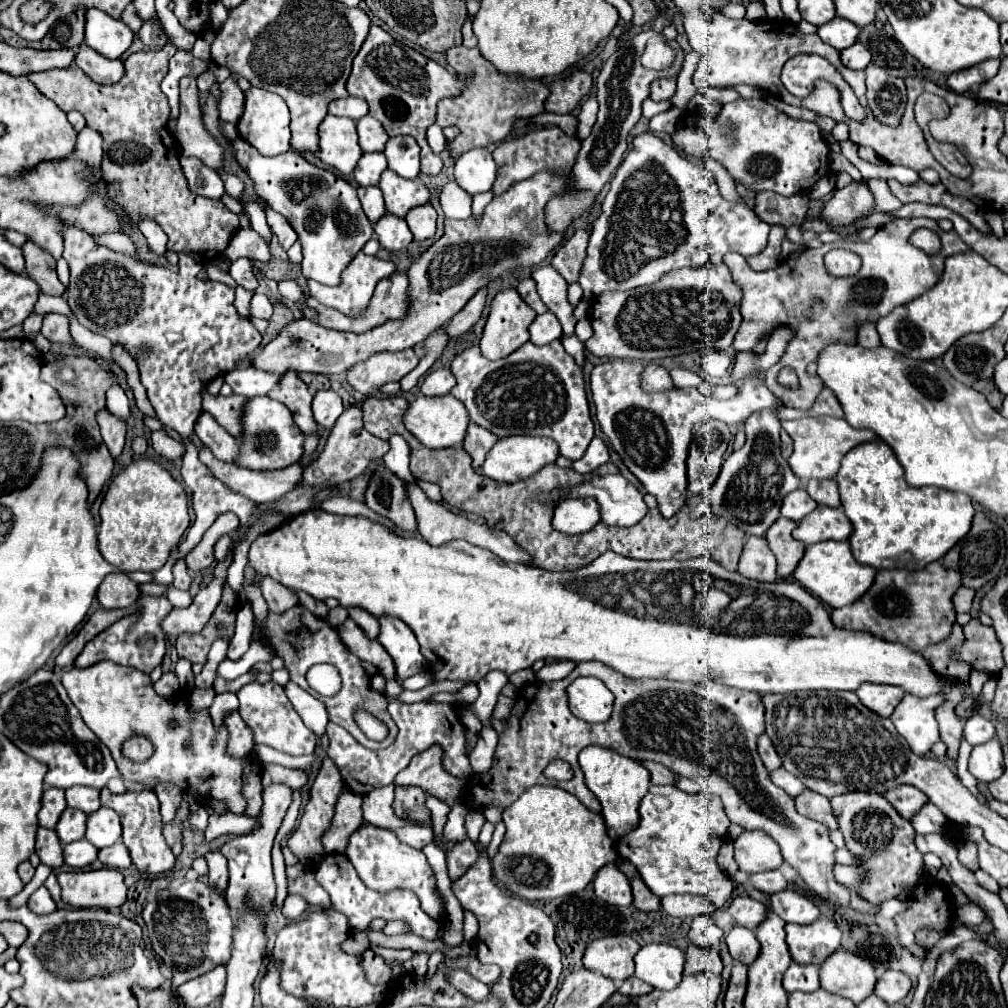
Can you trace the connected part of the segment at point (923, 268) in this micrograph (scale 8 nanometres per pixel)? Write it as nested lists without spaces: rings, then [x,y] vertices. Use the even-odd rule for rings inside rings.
[[[918,217],[918,219],[894,219],[892,223],[884,225],[878,229],[878,233],[864,243],[852,243],[852,251],[860,255],[862,267],[854,277],[834,277],[826,273],[824,267],[824,255],[830,249],[850,249],[850,243],[846,241],[836,241],[836,243],[824,243],[820,249],[806,249],[800,259],[792,261],[786,259],[782,265],[770,271],[752,271],[746,263],[746,259],[738,253],[726,255],[724,263],[730,267],[734,283],[742,291],[742,325],[736,333],[736,339],[732,343],[732,349],[738,351],[752,351],[752,347],[758,343],[758,337],[764,333],[774,331],[780,325],[788,325],[796,331],[794,339],[790,341],[784,357],[768,371],[766,377],[766,387],[780,397],[788,407],[798,407],[798,409],[810,409],[814,399],[818,397],[820,389],[824,387],[820,377],[810,377],[806,373],[806,365],[816,361],[820,351],[828,343],[856,343],[856,329],[858,323],[866,321],[878,321],[880,317],[888,315],[894,307],[904,305],[928,289],[932,289],[944,267],[944,259],[956,253],[966,253],[970,247],[960,239],[960,235],[952,231],[942,231],[934,219]],[[928,227],[936,233],[940,233],[942,239],[942,251],[938,255],[926,255],[924,251],[916,249],[914,245],[908,243],[908,237],[920,229]],[[790,367],[796,371],[800,379],[800,389],[790,391],[784,389],[778,383],[778,373],[780,369]]]

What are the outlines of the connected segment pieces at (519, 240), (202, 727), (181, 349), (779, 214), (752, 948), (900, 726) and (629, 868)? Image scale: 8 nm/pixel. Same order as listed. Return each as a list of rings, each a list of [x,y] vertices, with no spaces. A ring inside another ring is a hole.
[[[542,171],[512,185],[506,193],[492,199],[480,223],[476,223],[472,217],[466,221],[446,219],[444,235],[408,271],[410,311],[406,311],[406,319],[386,321],[366,333],[326,329],[314,321],[298,319],[286,325],[276,335],[276,339],[272,339],[254,355],[252,367],[270,371],[274,375],[284,375],[290,369],[336,375],[348,371],[360,359],[368,359],[372,353],[402,351],[422,343],[438,327],[446,325],[478,289],[486,287],[492,279],[502,277],[504,273],[522,267],[536,267],[562,241],[564,235],[550,235],[546,229],[544,205],[548,203],[550,195],[562,191],[566,181],[570,181],[570,175],[558,177],[554,173]],[[296,337],[302,341],[294,343],[292,339]]]
[[[100,661],[96,665],[86,667],[86,669],[72,667],[72,669],[64,671],[62,685],[64,685],[68,697],[72,699],[72,703],[76,705],[76,709],[80,711],[84,723],[112,751],[112,757],[114,757],[118,769],[122,771],[124,779],[128,779],[128,781],[144,781],[144,779],[156,777],[158,781],[172,781],[184,793],[194,789],[194,791],[198,791],[198,795],[202,799],[216,799],[216,801],[224,803],[230,813],[244,815],[246,799],[242,795],[242,769],[246,765],[246,757],[236,759],[236,757],[230,757],[226,753],[228,729],[226,729],[226,725],[222,725],[220,729],[214,727],[208,707],[206,709],[192,709],[192,705],[188,703],[184,691],[178,691],[174,695],[174,699],[162,699],[162,695],[158,695],[154,691],[148,673],[142,673],[142,671],[134,669],[134,667],[122,667],[122,665],[112,663],[112,661]],[[172,721],[178,723],[176,729],[170,727]],[[132,735],[146,737],[154,745],[154,753],[146,761],[132,761],[132,759],[122,755],[122,745]]]
[[[66,227],[62,231],[62,239],[64,257],[70,265],[70,285],[66,295],[74,315],[90,331],[108,337],[112,343],[122,345],[128,353],[132,353],[140,367],[140,381],[146,387],[146,395],[158,419],[188,439],[194,433],[198,415],[202,413],[202,391],[206,383],[230,369],[236,369],[234,363],[238,363],[242,355],[254,353],[262,343],[262,335],[252,321],[238,315],[234,307],[234,287],[198,279],[196,261],[188,255],[180,255],[178,271],[170,271],[102,247],[90,239],[88,233],[76,227]],[[138,347],[146,347],[146,355],[134,355]]]
[[[758,191],[754,213],[770,225],[784,225],[786,228],[785,236],[804,245],[800,223],[806,219],[808,201],[810,199],[808,199],[806,193],[782,197],[778,193],[770,193],[770,191],[760,193]]]
[[[734,927],[726,937],[726,945],[728,945],[730,955],[744,965],[750,965],[760,953],[760,943],[754,931],[746,927]]]
[[[904,695],[902,703],[896,707],[896,711],[890,717],[898,733],[918,755],[928,753],[930,747],[940,739],[938,723],[934,719],[934,709],[940,703],[944,703],[944,695],[934,695],[926,699]]]
[[[618,859],[616,861],[618,869],[628,877],[630,885],[632,885],[632,893],[634,893],[634,907],[640,911],[660,911],[660,899],[646,887],[646,883],[642,883],[642,877],[638,875],[636,867],[626,861],[626,859]]]

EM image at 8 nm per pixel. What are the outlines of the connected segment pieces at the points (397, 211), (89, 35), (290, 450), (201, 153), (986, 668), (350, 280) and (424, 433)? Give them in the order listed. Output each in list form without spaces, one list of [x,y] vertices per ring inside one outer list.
[[[390,169],[382,173],[378,187],[384,193],[386,209],[398,217],[406,217],[410,209],[430,201],[430,191],[422,179],[404,179]]]
[[[100,9],[86,11],[84,43],[108,59],[118,59],[130,47],[134,33],[120,19],[114,19]]]
[[[252,397],[244,407],[244,437],[240,441],[242,455],[238,459],[240,467],[250,469],[282,469],[300,461],[304,453],[304,435],[292,421],[290,411],[270,397]]]
[[[194,77],[180,79],[180,117],[174,137],[180,143],[184,157],[198,157],[208,167],[222,167],[224,149],[204,127]]]
[[[978,619],[964,625],[966,643],[962,645],[958,659],[972,663],[972,669],[984,671],[988,675],[1000,673],[1004,667],[1002,645],[992,627],[984,627]]]
[[[362,251],[352,259],[350,267],[346,267],[346,271],[342,271],[342,283],[338,287],[326,287],[318,281],[308,281],[308,289],[310,289],[310,295],[316,297],[320,303],[328,305],[328,307],[334,307],[346,315],[358,315],[360,311],[364,311],[364,297],[372,297],[374,293],[374,287],[380,279],[386,279],[390,275],[396,273],[396,265],[392,261],[384,261],[384,259],[378,259],[378,257],[368,257],[364,255]]]
[[[450,393],[444,397],[418,395],[416,401],[412,401],[404,413],[406,429],[410,429],[410,433],[430,449],[446,449],[446,447],[460,445],[466,437],[468,423],[470,417],[466,415],[466,407],[462,407],[462,403],[458,403],[458,399],[454,399],[454,395]]]

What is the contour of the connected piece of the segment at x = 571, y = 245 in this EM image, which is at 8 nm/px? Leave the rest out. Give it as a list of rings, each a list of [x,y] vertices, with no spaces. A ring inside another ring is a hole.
[[[574,229],[574,233],[564,241],[564,245],[554,253],[550,265],[556,267],[558,273],[568,283],[578,281],[584,257],[586,257],[586,245],[588,245],[588,235],[582,233],[580,229]]]

